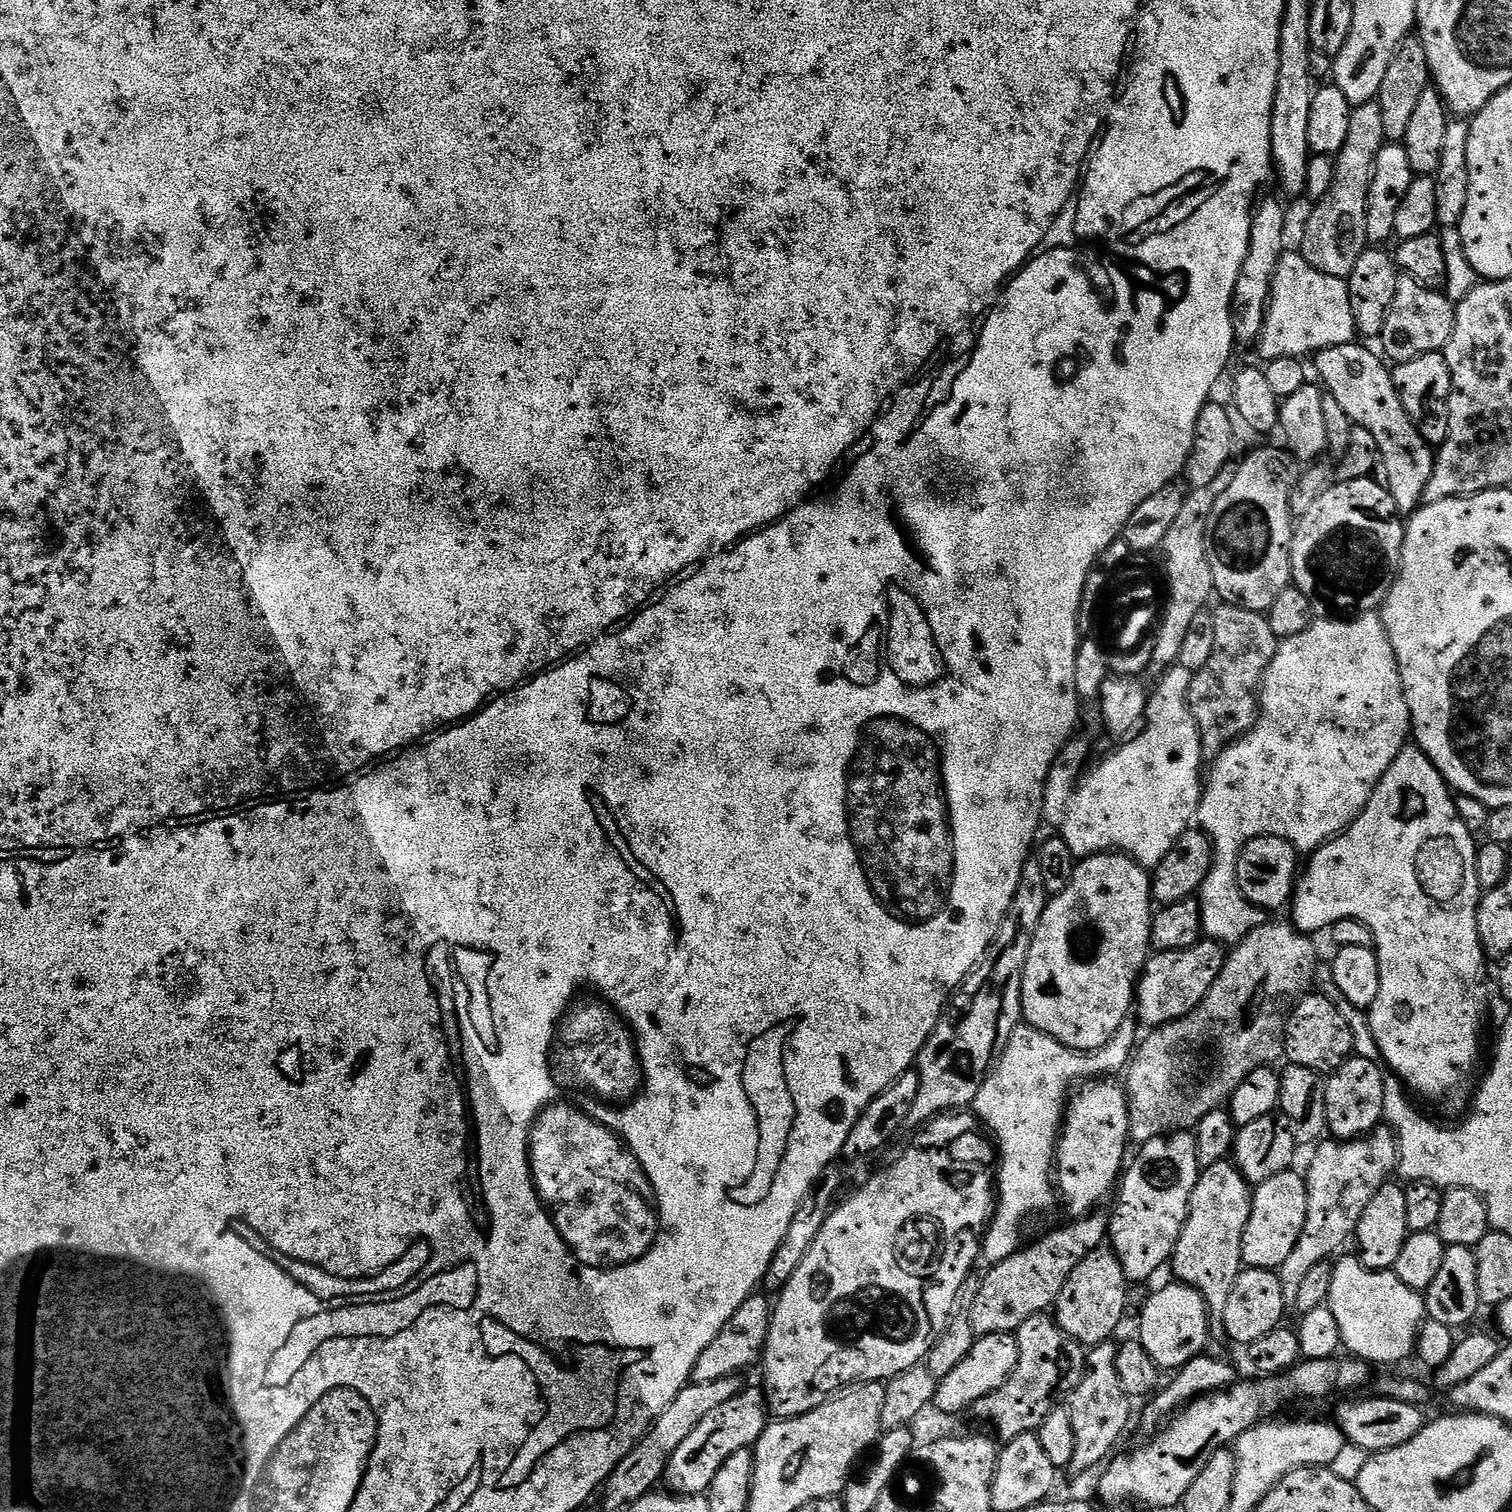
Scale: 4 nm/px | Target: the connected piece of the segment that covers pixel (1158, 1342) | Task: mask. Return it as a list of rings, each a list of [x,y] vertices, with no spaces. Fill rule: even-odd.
[[[1171,1282],[1160,1288],[1140,1312],[1140,1345],[1161,1370],[1179,1370],[1205,1351],[1210,1337],[1210,1317],[1204,1299],[1188,1284]]]

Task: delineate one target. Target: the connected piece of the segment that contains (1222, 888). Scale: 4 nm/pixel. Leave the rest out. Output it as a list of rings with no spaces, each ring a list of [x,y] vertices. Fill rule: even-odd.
[[[1367,612],[1364,616],[1354,616],[1350,620],[1317,619],[1306,630],[1302,630],[1302,634],[1294,634],[1294,638],[1286,638],[1277,643],[1274,658],[1266,670],[1264,681],[1260,684],[1256,724],[1245,736],[1222,749],[1219,756],[1211,761],[1212,773],[1209,776],[1207,773],[1206,783],[1200,793],[1200,809],[1196,811],[1196,820],[1200,831],[1205,832],[1212,842],[1210,874],[1206,876],[1206,882],[1202,882],[1198,893],[1202,926],[1204,927],[1203,935],[1207,939],[1214,940],[1217,944],[1235,946],[1246,939],[1255,928],[1266,922],[1265,913],[1261,909],[1255,908],[1241,894],[1238,886],[1238,858],[1242,854],[1246,842],[1259,836],[1277,836],[1294,845],[1297,853],[1311,854],[1320,845],[1328,843],[1332,837],[1345,832],[1366,806],[1366,802],[1371,798],[1372,792],[1386,774],[1386,770],[1390,770],[1390,766],[1398,758],[1398,754],[1404,751],[1409,743],[1411,730],[1412,719],[1404,697],[1404,687],[1400,681],[1400,667],[1396,661],[1394,650],[1390,646],[1390,638],[1384,629],[1384,621],[1376,612]]]

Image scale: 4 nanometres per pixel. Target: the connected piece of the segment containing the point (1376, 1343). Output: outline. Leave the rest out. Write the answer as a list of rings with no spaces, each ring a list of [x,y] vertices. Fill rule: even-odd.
[[[1341,1255],[1335,1261],[1330,1282],[1330,1294],[1326,1307],[1332,1311],[1338,1322],[1340,1343],[1349,1348],[1351,1355],[1358,1360],[1366,1360],[1369,1365],[1396,1364],[1399,1360],[1411,1357],[1416,1351],[1416,1338],[1420,1335],[1420,1325],[1426,1319],[1424,1296],[1416,1292],[1406,1282],[1396,1277],[1395,1271],[1375,1272],[1364,1267],[1355,1255]]]

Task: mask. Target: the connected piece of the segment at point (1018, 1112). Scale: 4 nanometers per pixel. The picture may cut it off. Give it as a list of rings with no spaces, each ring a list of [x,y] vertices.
[[[1135,1019],[1124,1020],[1122,1026],[1118,1026],[1114,1038],[1110,1038],[1108,1045],[1100,1049],[1099,1052],[1091,1054],[1075,1052],[1072,1048],[1059,1044],[1054,1038],[1042,1034],[1037,1028],[1032,1028],[1023,1022],[1012,1032],[1007,1033],[1002,1044],[1002,1051],[999,1053],[994,1067],[989,1071],[988,1077],[982,1082],[974,1105],[974,1115],[977,1121],[983,1127],[985,1124],[992,1131],[991,1139],[998,1149],[998,1164],[1000,1160],[996,1206],[982,1237],[982,1256],[985,1261],[989,1260],[989,1265],[1002,1263],[1004,1259],[1019,1252],[1022,1248],[1020,1239],[1024,1236],[1024,1223],[1031,1216],[1040,1216],[1058,1204],[1058,1192],[1054,1187],[1053,1176],[1056,1142],[1060,1139],[1066,1105],[1070,1099],[1070,1093],[1073,1091],[1072,1084],[1079,1085],[1081,1082],[1088,1082],[1093,1078],[1108,1078],[1111,1077],[1108,1075],[1115,1068],[1123,1069],[1131,1061],[1133,1051],[1138,1044],[1136,1028],[1138,1029],[1138,1024]]]

